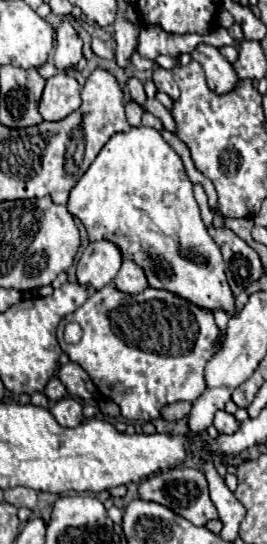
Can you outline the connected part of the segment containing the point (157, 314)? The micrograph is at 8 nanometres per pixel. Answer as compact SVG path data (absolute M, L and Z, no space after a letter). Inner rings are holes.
M107 284L105 288L93 292L83 306L79 306L73 314L61 320L57 330L61 350L69 354L71 362L77 362L91 376L97 390L105 398L113 400L121 408L121 414L125 418L145 422L161 418L159 412L165 404L179 400L193 402L197 400L197 396L201 396L201 392L205 390L203 368L209 362L209 358L219 350L213 344L217 334L219 328L211 312L197 308L175 294L153 288L145 288L141 294L125 294L119 292L113 284ZM69 322L77 322L83 330L83 336L77 344L67 344L63 340L63 330Z

